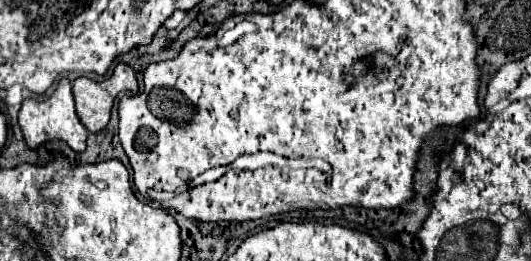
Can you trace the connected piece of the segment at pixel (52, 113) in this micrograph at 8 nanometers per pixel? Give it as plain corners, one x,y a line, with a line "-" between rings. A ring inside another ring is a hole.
61,79
55,93
45,99
45,101
35,101
35,99
25,99
21,109
19,109
19,127
23,131
23,139
29,149
37,149
47,141
63,141
67,143
73,151
81,153
85,151
85,139
87,139
87,129
79,121
73,105
73,91
69,79

